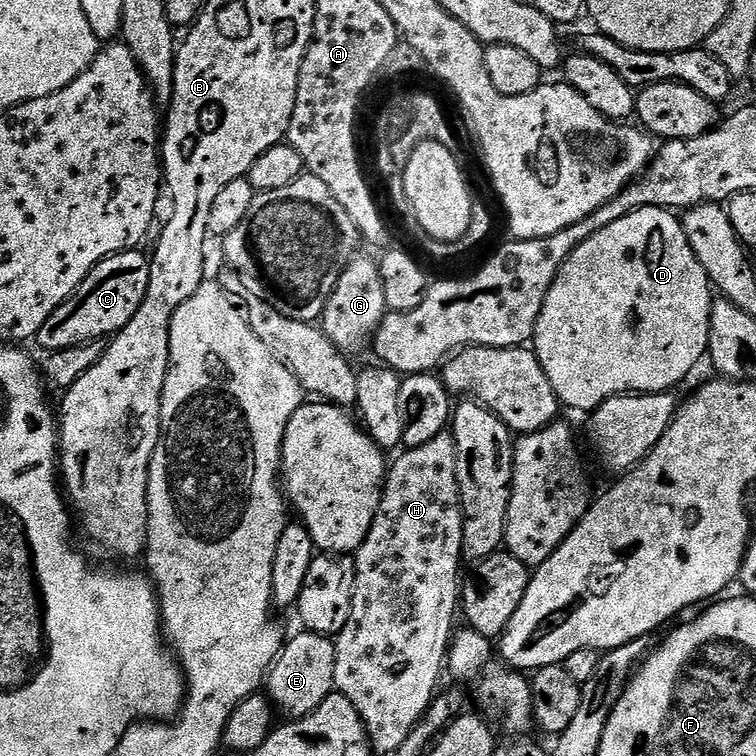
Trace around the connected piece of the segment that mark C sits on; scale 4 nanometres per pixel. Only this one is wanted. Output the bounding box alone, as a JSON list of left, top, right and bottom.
[34,250,150,353]

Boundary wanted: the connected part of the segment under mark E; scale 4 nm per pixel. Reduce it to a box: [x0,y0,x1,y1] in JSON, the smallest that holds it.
[266,630,336,718]

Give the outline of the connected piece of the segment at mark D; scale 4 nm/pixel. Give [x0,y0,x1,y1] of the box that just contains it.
[534,208,714,414]

